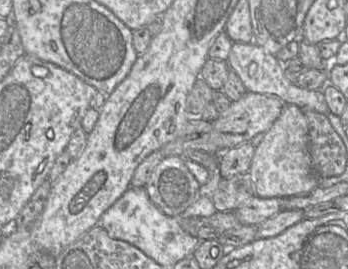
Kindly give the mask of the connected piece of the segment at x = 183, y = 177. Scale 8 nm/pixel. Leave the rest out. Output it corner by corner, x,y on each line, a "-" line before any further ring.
182,156
164,157
150,175
145,189
151,201
167,216
185,211
201,194
201,185

